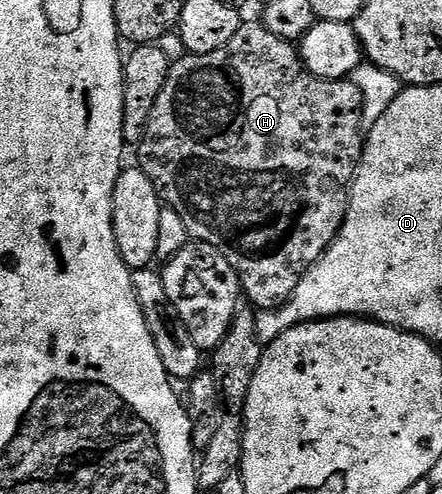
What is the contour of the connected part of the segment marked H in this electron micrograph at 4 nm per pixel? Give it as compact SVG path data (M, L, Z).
M266 30L259 32L251 32L246 34L240 34L227 43L225 48L217 50L216 52L210 52L204 56L193 56L190 54L184 55L184 60L176 59L171 66L171 77L168 79L167 85L164 86L163 92L157 98L155 103L155 109L151 111L151 117L147 123L147 132L143 136L142 144L138 145L137 152L139 152L139 160L137 160L138 167L142 168L143 172L153 182L153 186L159 192L160 201L166 207L177 210L177 214L181 214L181 218L185 222L187 227L187 235L192 241L202 242L205 244L212 244L215 248L221 248L224 250L230 250L236 257L240 256L240 260L237 260L237 267L239 269L239 278L241 281L242 291L256 304L256 309L259 310L271 310L276 306L282 305L284 302L290 300L294 295L300 283L303 281L303 276L318 261L327 253L327 247L335 240L339 235L345 218L347 217L347 203L351 200L351 185L358 173L359 163L363 160L363 146L365 143L365 121L363 119L363 95L357 85L351 83L350 79L346 80L322 80L317 78L313 73L303 65L303 58L299 55L298 47L290 40L282 40L275 32L268 32Z

